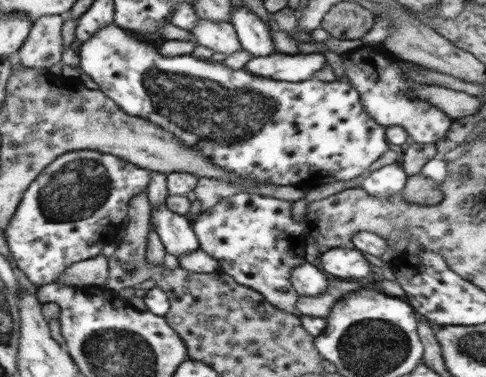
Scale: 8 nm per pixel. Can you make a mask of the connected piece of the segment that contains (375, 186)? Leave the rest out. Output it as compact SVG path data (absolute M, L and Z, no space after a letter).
M398 162L388 165L375 172L368 172L360 188L370 196L386 198L386 200L400 195L405 188L408 176Z

